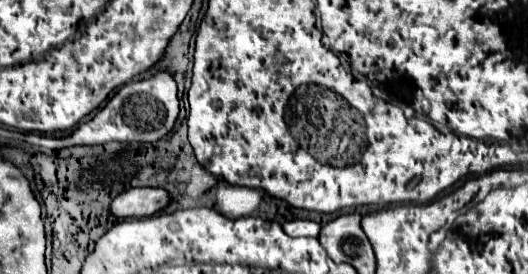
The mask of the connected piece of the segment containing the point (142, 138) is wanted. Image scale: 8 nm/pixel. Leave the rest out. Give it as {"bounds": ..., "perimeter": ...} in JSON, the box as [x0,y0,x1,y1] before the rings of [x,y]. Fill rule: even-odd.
{"bounds":[24,72,178,148],"perimeter":[[[156,72],[154,78],[136,80],[124,84],[112,100],[88,122],[82,122],[72,134],[62,138],[50,138],[40,134],[28,134],[30,138],[24,138],[30,144],[36,144],[40,148],[66,148],[66,146],[78,146],[78,144],[104,144],[104,142],[156,142],[162,136],[166,136],[176,118],[178,118],[178,88],[170,72]]]}

